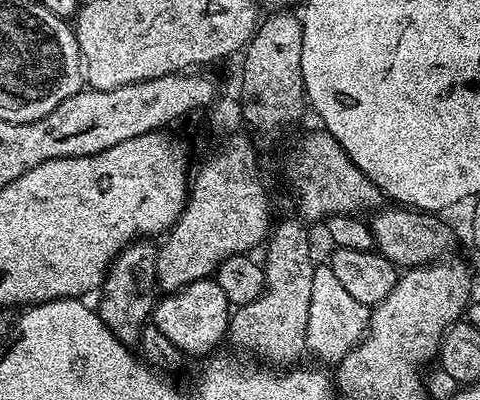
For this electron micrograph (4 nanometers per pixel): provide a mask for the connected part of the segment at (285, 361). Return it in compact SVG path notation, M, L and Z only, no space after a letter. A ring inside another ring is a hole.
M302 220L283 221L272 228L266 242L267 261L263 266L263 294L253 303L238 306L227 322L226 340L243 353L264 357L271 367L287 367L308 352L306 332L309 324L309 303L312 302L312 284L316 258L311 258L308 226Z

